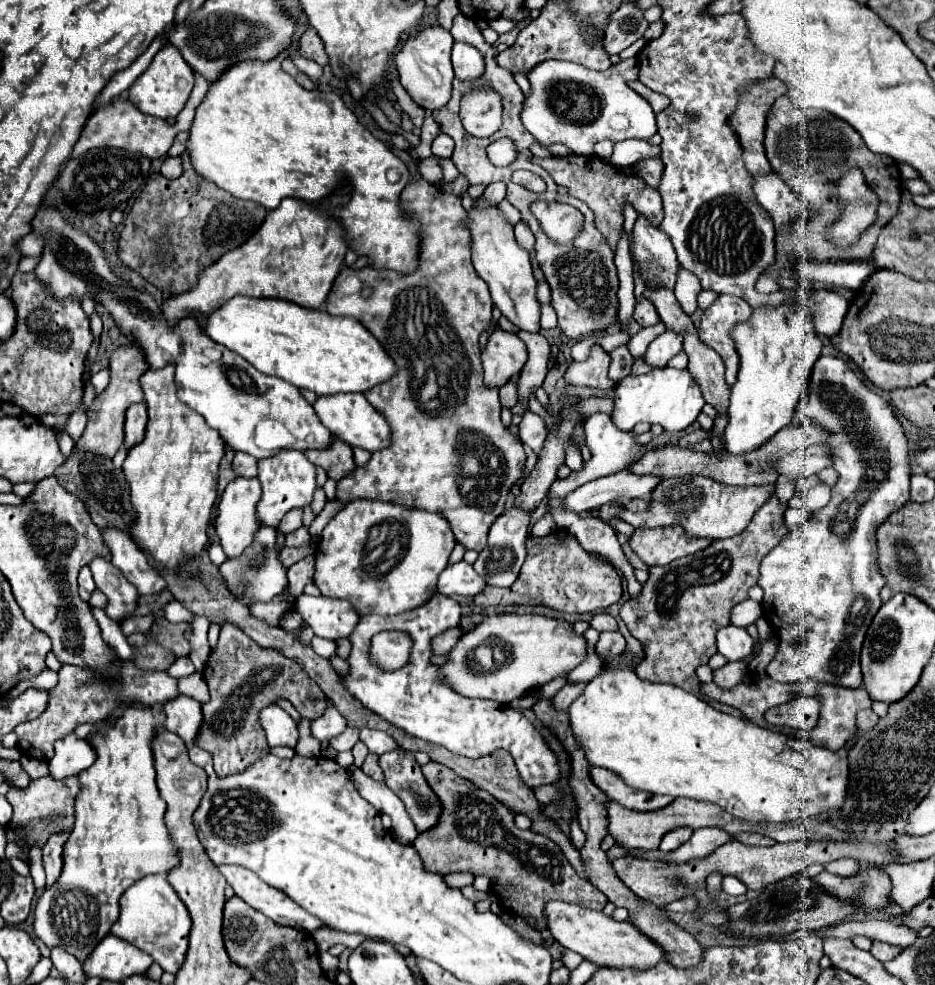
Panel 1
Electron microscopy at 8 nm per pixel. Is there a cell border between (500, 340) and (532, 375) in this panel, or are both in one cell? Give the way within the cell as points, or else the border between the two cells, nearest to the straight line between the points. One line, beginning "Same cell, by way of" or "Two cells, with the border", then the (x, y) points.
Two cells, with the border (517, 376), (526, 364), (526, 361), (528, 361), (526, 344), (518, 337), (518, 334)

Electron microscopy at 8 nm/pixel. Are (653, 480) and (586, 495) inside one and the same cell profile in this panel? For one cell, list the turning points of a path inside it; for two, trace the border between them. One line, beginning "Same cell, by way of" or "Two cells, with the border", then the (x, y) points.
Same cell, by way of (589, 491)

